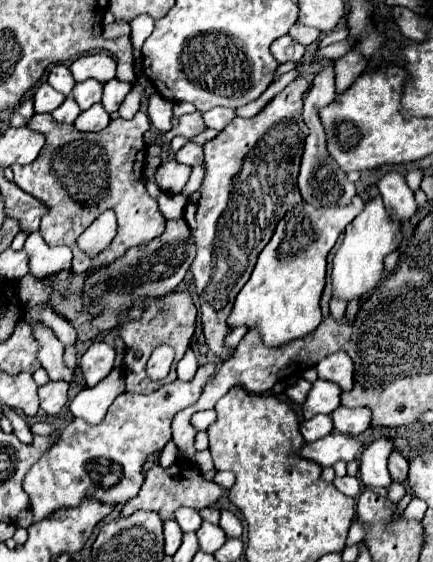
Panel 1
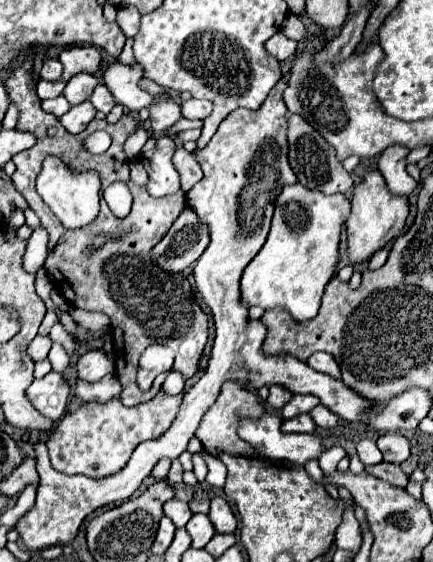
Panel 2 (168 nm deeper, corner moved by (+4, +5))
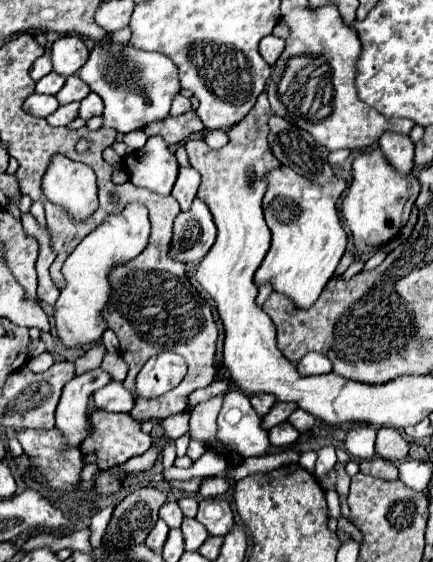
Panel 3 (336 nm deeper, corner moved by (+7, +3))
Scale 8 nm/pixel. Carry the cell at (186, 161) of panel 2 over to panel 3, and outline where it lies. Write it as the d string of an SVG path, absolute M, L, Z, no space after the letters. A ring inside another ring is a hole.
M180 167L180 173L178 173L178 179L176 179L176 185L172 189L172 197L176 197L176 201L180 203L182 211L188 211L194 197L196 197L196 191L198 191L198 185L200 185L200 173L196 169L184 169Z

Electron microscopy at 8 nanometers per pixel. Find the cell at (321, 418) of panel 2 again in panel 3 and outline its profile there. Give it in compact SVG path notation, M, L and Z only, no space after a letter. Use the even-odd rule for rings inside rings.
M296 409L296 411L288 417L288 423L290 423L292 427L296 427L300 433L304 433L304 431L310 431L310 429L312 429L314 417L312 417L310 413L302 411L302 409Z

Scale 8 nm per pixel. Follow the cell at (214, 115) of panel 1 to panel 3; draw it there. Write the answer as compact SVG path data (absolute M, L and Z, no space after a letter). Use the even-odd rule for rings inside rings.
M178 93L178 95L174 97L174 101L172 101L170 115L172 115L172 117L176 117L176 115L182 115L182 113L186 113L186 111L190 111L190 109L192 109L192 107L190 107L190 99Z

